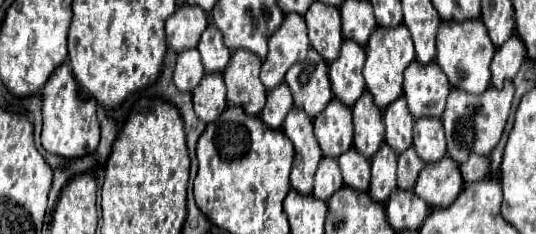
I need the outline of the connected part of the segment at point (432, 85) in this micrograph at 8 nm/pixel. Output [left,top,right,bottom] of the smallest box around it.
[403,61,451,117]

